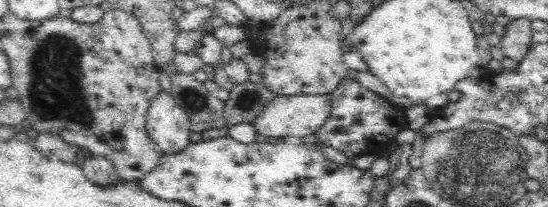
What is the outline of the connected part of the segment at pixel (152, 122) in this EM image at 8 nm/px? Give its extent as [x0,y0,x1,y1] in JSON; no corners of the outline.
[145,89,191,155]

